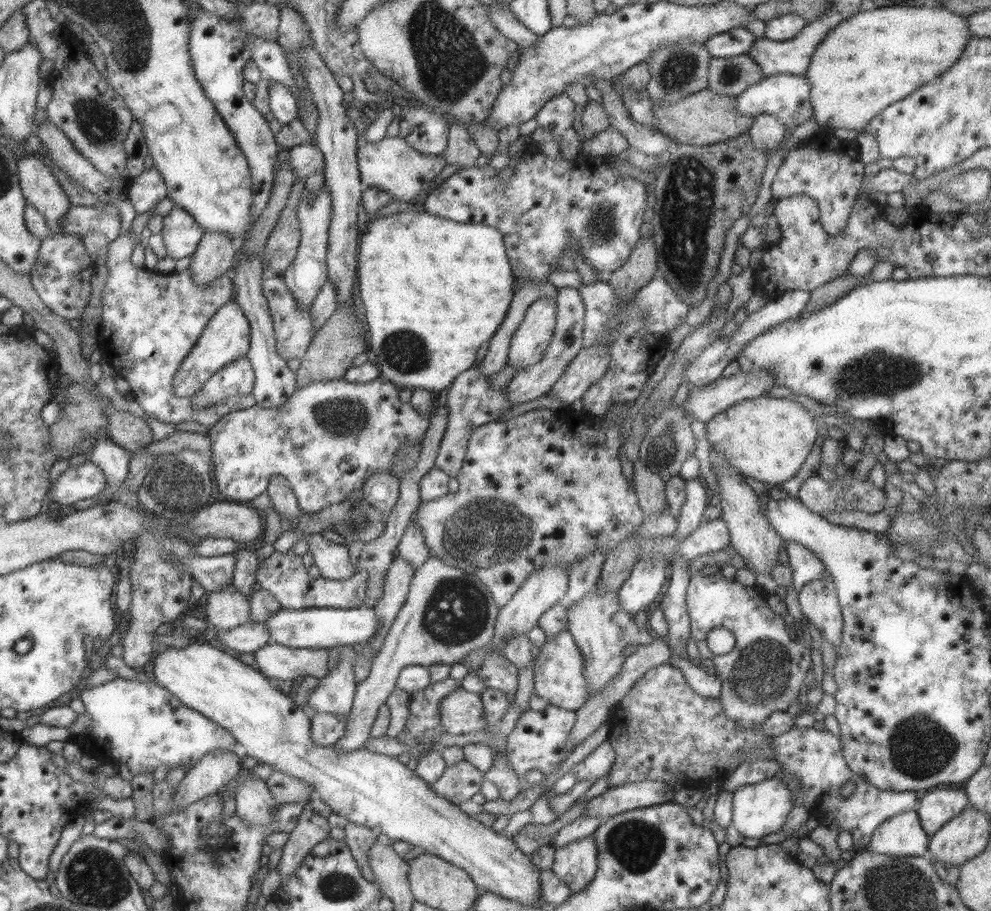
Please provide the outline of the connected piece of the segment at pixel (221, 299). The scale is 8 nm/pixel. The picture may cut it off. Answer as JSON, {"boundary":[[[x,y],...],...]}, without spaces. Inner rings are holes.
{"boundary":[[[129,233],[115,237],[108,242],[106,262],[108,270],[106,281],[101,290],[100,331],[97,349],[103,358],[114,369],[114,374],[124,378],[130,385],[130,394],[146,414],[159,422],[173,423],[190,420],[201,424],[203,416],[197,416],[190,407],[189,397],[175,396],[170,386],[173,373],[196,343],[201,331],[205,328],[213,313],[231,299],[234,291],[231,276],[221,275],[211,284],[195,284],[187,269],[159,273],[156,270],[146,269],[144,266],[135,267],[129,256],[135,244]]]}

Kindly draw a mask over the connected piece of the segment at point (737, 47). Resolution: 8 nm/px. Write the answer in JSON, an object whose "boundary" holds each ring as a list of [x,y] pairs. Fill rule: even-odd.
{"boundary":[[[740,27],[711,36],[709,40],[705,40],[703,47],[707,49],[709,57],[731,58],[731,56],[746,55],[749,48],[753,48],[755,40],[757,40],[757,37],[753,35],[753,32]]]}

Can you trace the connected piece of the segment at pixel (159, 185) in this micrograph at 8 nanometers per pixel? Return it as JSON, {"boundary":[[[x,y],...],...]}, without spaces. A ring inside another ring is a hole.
{"boundary":[[[155,167],[143,168],[130,184],[129,202],[136,214],[155,208],[166,197],[166,186]]]}

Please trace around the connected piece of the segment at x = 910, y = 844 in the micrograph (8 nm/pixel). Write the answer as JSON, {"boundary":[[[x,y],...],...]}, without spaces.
{"boundary":[[[916,811],[900,812],[882,822],[871,835],[865,849],[887,856],[921,856],[928,854],[929,835],[923,832]]]}

